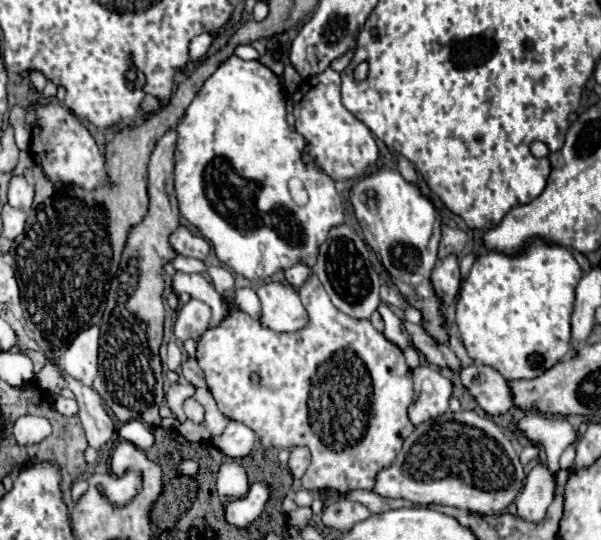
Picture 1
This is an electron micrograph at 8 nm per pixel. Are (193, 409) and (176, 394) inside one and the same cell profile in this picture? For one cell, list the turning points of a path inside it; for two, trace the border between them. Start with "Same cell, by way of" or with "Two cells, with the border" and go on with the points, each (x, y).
Two cells, with the border (185, 414), (183, 412), (183, 402), (187, 398), (193, 396)

